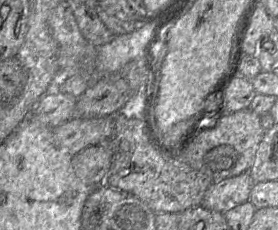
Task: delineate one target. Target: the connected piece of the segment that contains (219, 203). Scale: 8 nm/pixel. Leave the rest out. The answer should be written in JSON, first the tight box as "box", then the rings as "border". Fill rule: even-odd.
{"box":[201,172,254,213],"border":[[[249,172],[212,183],[201,201],[203,207],[224,213],[248,201],[254,182]]]}

